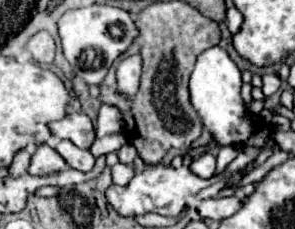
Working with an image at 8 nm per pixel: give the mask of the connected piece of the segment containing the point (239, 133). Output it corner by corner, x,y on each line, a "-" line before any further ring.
211,46
197,56
195,70
189,78
189,92
191,104
199,112
203,126
213,134
213,140
219,146
241,146
249,142
249,146
259,146
261,150
267,146
271,146
275,152
279,150
269,136
255,136
259,126
245,116
245,104
241,98
241,70
221,46

